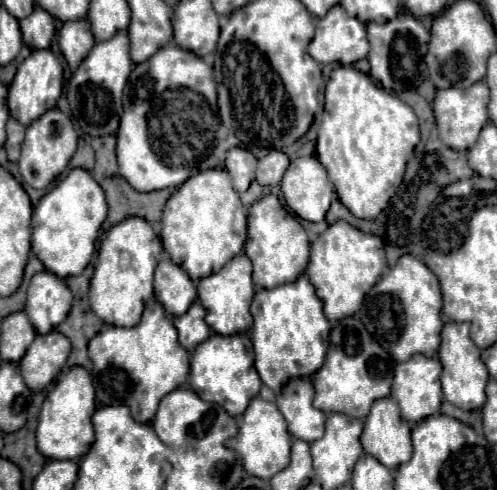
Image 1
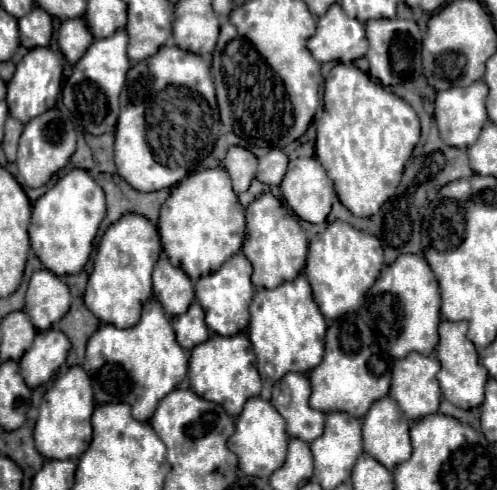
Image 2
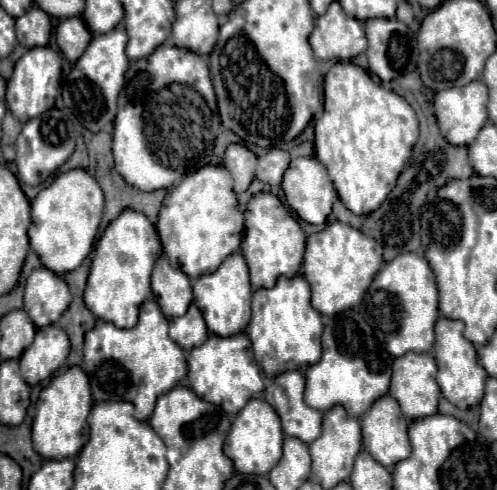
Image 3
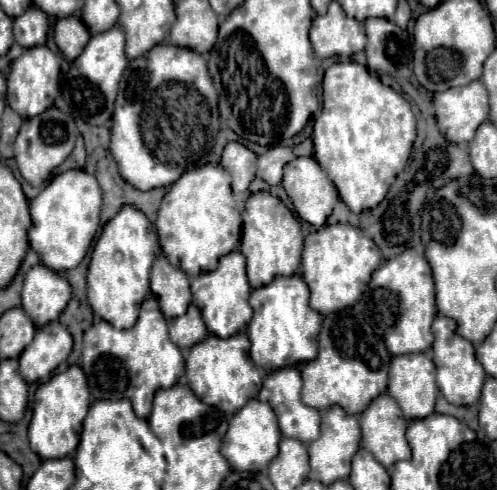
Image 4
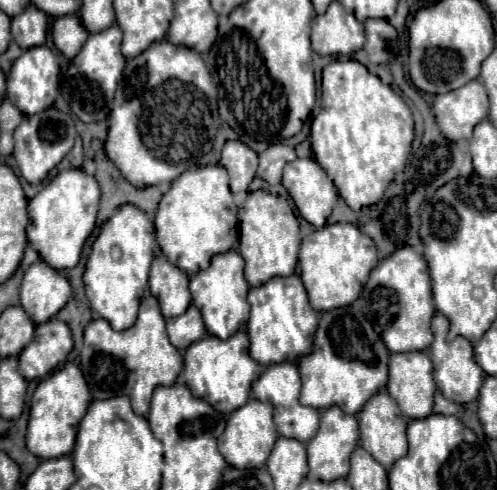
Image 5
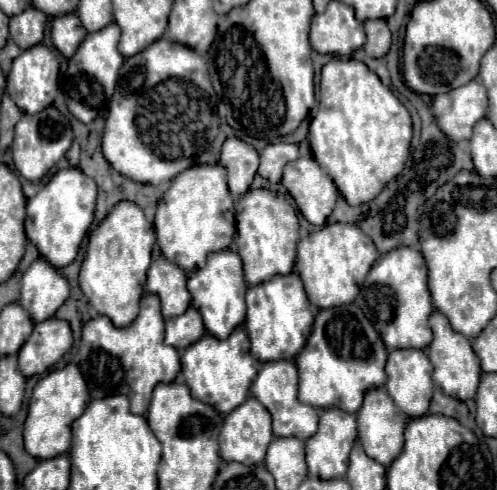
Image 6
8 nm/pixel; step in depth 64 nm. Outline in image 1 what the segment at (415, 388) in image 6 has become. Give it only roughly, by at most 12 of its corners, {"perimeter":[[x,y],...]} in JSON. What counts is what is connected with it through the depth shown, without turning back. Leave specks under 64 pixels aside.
{"perimeter":[[438,358],[396,364],[390,398],[404,420],[440,412]]}

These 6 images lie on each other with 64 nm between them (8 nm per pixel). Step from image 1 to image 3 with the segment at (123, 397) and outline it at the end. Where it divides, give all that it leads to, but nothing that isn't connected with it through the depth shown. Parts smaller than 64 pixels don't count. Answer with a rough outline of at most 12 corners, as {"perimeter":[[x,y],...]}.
{"perimeter":[[156,300],[134,328],[98,322],[84,370],[94,400],[156,400],[186,376]]}

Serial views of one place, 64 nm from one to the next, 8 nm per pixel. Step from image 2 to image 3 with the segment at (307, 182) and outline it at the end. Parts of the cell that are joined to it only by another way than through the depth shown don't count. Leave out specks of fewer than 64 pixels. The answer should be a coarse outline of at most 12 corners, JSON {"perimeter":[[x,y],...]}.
{"perimeter":[[294,158],[284,172],[288,206],[324,224],[338,198],[326,168]]}

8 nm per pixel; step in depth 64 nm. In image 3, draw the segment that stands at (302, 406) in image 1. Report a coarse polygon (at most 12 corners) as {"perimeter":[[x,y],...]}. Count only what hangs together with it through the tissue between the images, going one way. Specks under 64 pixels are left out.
{"perimeter":[[284,372],[266,388],[286,436],[320,436],[322,412],[304,402],[302,372]]}

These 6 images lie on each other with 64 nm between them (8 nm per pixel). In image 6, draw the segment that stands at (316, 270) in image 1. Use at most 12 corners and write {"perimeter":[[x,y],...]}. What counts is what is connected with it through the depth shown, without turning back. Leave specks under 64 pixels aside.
{"perimeter":[[354,224],[298,244],[296,270],[314,308],[356,300],[378,258]]}

